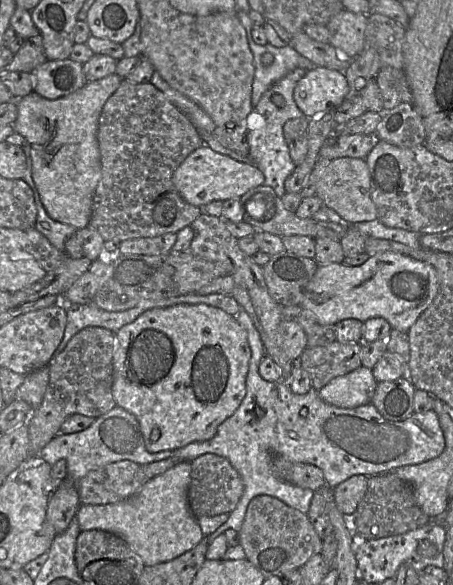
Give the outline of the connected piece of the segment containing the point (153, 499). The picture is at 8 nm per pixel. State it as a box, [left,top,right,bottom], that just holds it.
[76,462,204,566]

